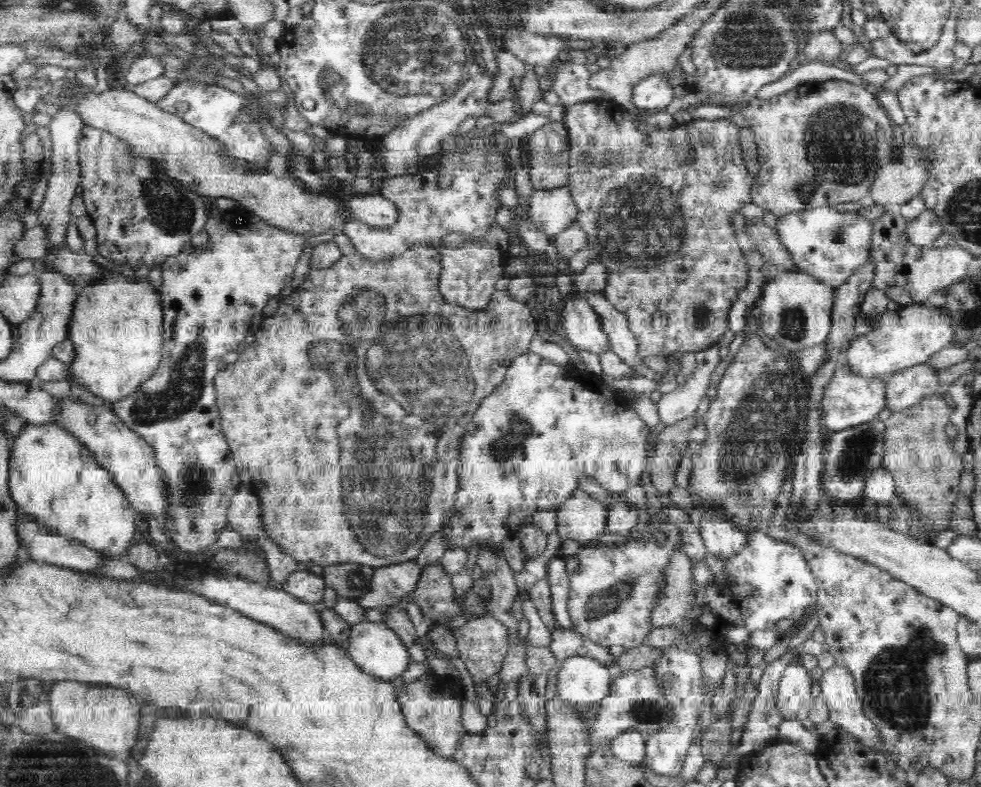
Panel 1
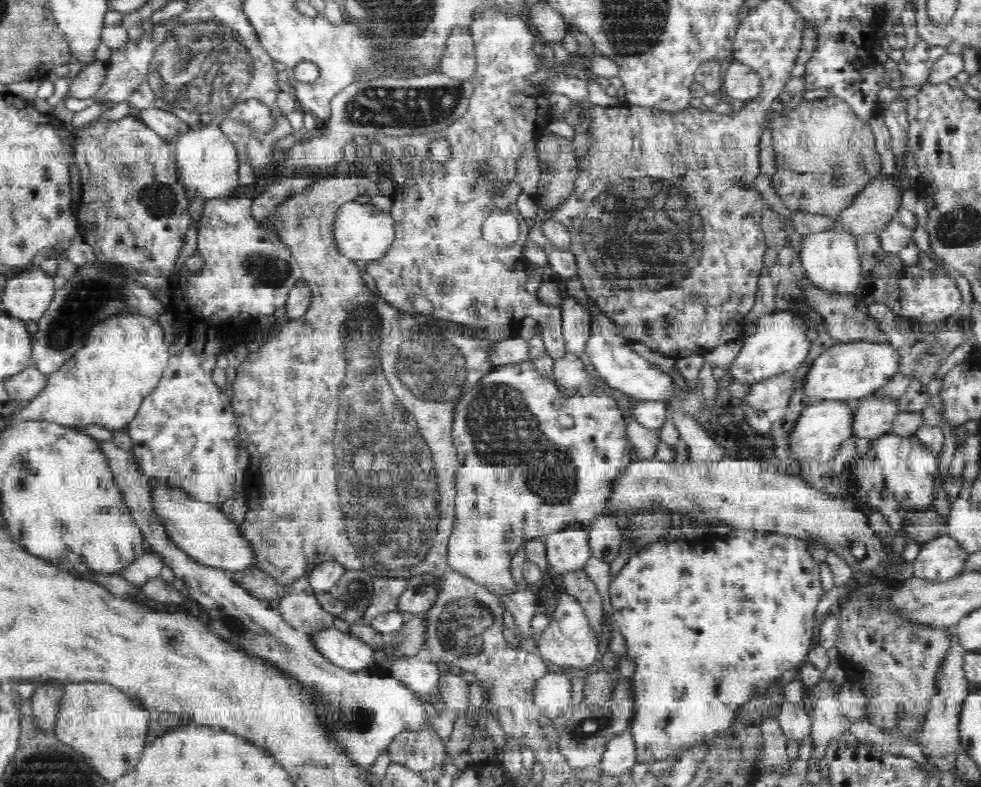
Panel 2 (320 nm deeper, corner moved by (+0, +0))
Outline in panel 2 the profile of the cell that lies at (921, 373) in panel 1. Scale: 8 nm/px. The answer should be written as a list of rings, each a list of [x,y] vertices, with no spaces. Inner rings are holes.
[[[873,394],[865,396],[859,400],[856,405],[853,433],[856,437],[876,440],[880,436],[884,436],[888,430],[890,430],[890,427],[900,412],[898,399],[894,399],[892,396],[880,396],[879,398]]]

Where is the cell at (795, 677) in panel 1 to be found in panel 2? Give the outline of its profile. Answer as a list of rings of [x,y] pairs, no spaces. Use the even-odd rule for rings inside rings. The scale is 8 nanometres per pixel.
[[[802,700],[782,703],[777,717],[779,718],[779,725],[787,738],[796,741],[802,740],[810,732],[813,725],[812,717],[808,715]]]

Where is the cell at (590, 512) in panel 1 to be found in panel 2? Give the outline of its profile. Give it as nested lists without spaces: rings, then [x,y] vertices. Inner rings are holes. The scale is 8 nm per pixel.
[[[584,523],[570,524],[558,532],[552,532],[543,538],[546,545],[547,557],[551,563],[551,568],[556,573],[574,571],[584,566],[591,557],[589,545],[589,533],[584,529]]]

